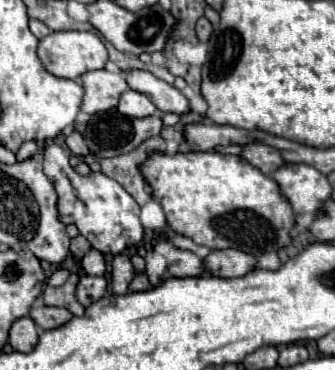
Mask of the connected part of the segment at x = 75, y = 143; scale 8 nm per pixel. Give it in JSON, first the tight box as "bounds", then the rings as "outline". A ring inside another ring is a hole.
{"bounds":[65,131,89,157],"outline":[[[71,131],[71,133],[67,135],[65,141],[67,141],[67,147],[71,149],[73,155],[77,155],[77,157],[85,157],[85,155],[89,155],[89,149],[87,149],[87,145],[85,145],[85,139],[81,137],[79,131]]]}

